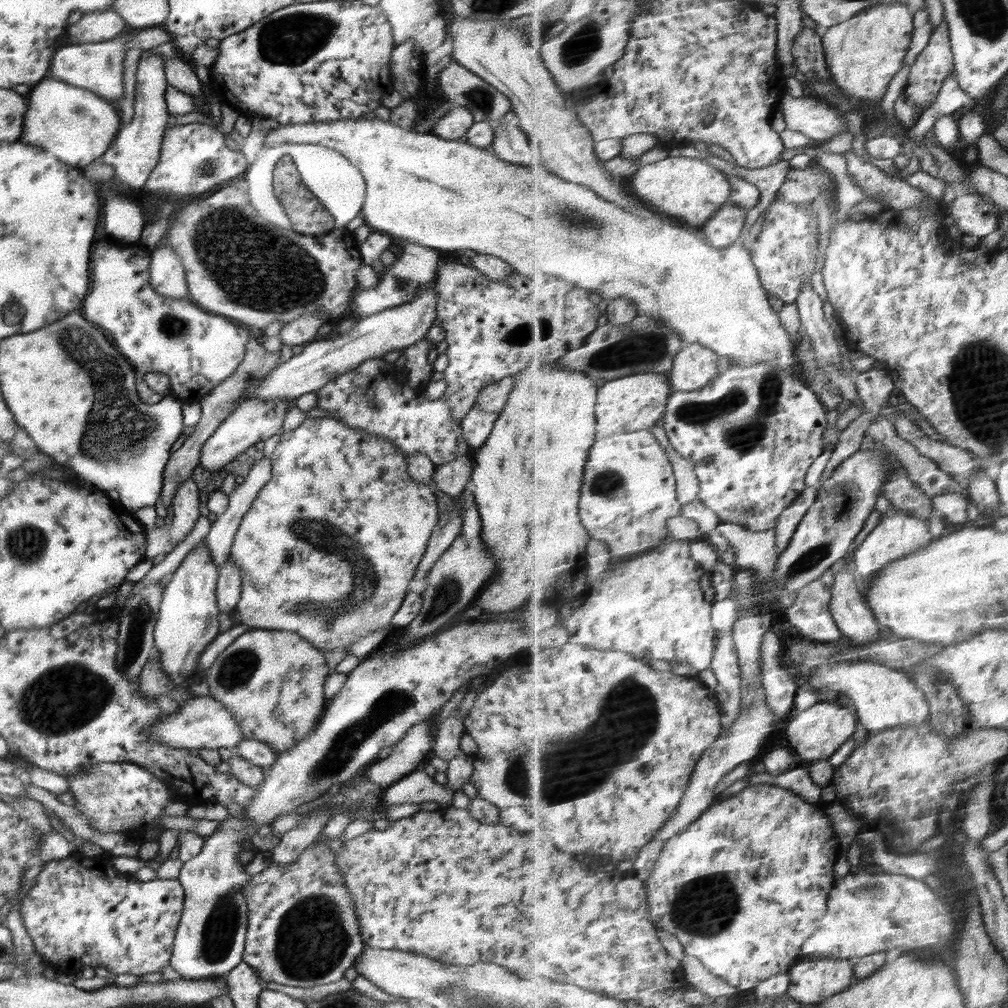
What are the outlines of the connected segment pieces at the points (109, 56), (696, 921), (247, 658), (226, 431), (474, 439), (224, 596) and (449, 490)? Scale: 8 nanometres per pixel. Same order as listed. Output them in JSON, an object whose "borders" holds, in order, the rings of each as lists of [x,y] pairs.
{"borders":[[[[129,29],[106,42],[70,43],[56,50],[50,61],[48,76],[62,80],[80,88],[90,89],[106,101],[120,104],[124,96],[124,82],[122,82],[122,69],[126,57],[126,41],[138,29]]],[[[763,783],[750,785],[744,792],[740,792],[734,798],[718,798],[705,814],[695,823],[692,823],[686,831],[670,839],[664,848],[660,860],[656,863],[650,881],[646,882],[648,890],[648,904],[650,904],[650,918],[661,930],[672,932],[680,938],[688,955],[700,958],[706,968],[714,974],[721,976],[730,984],[737,986],[740,991],[758,988],[762,982],[774,975],[792,970],[799,960],[804,957],[803,948],[810,941],[823,924],[823,918],[829,909],[832,890],[837,885],[836,865],[842,855],[840,840],[834,830],[834,820],[828,818],[828,814],[818,806],[812,804],[807,798],[798,796],[796,792],[788,788]]],[[[250,628],[216,657],[206,673],[209,695],[224,703],[228,711],[232,711],[243,738],[262,741],[272,747],[276,754],[291,749],[300,739],[314,731],[328,702],[324,698],[324,681],[329,673],[326,658],[320,649],[288,630]]],[[[252,397],[252,399],[242,401],[204,442],[200,452],[200,465],[209,471],[220,470],[250,446],[280,434],[286,412],[294,405],[294,398],[258,399],[258,397]]],[[[472,408],[462,418],[460,421],[462,437],[471,447],[471,451],[479,449],[488,439],[496,417],[498,414],[494,412],[484,412],[484,410]]],[[[228,558],[224,561],[224,565],[218,569],[218,575],[216,606],[218,606],[220,613],[235,613],[241,594],[240,569]]],[[[466,454],[436,466],[432,480],[436,490],[453,498],[460,496],[470,487],[473,465],[471,454]]]]}

